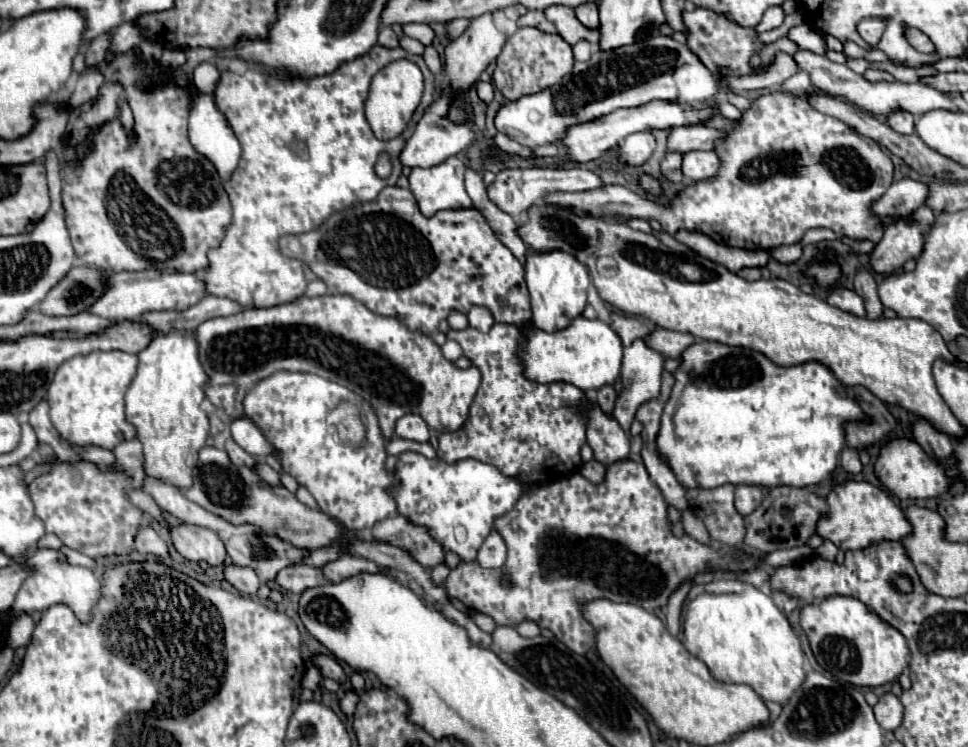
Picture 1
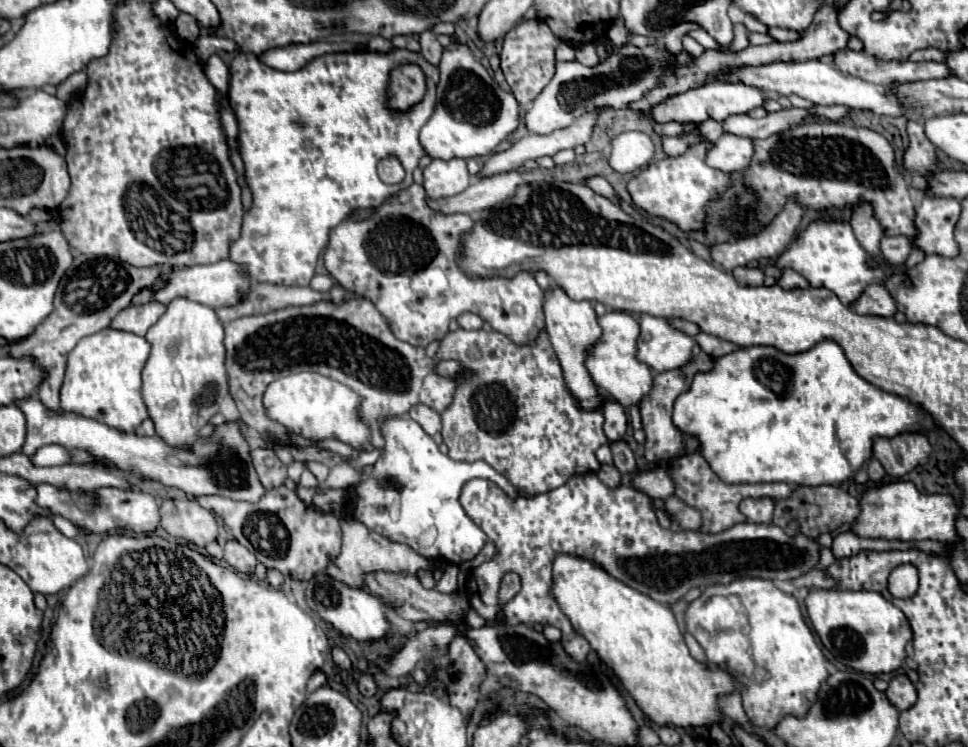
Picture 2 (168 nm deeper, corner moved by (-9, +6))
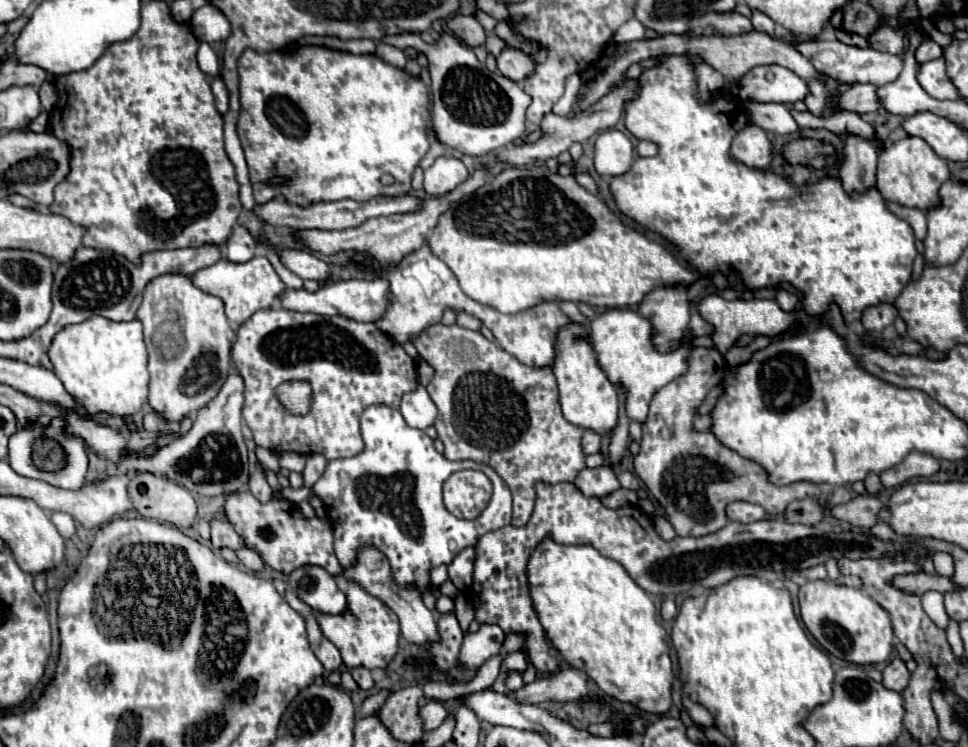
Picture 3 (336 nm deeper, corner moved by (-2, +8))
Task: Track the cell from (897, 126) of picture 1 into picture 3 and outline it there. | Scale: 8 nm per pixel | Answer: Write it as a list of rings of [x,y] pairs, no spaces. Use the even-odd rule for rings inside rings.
[[[905,136],[903,140],[887,146],[879,154],[879,164],[877,164],[877,190],[881,192],[883,198],[897,202],[901,206],[909,208],[919,208],[919,210],[929,210],[939,204],[939,186],[949,180],[949,168],[947,160],[939,158],[933,148],[917,138],[917,136]]]

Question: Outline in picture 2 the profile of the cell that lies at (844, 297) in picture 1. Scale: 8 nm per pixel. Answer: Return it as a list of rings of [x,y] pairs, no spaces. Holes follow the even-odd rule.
[[[870,286],[854,304],[854,310],[862,316],[892,318],[896,314],[896,302],[884,286]]]

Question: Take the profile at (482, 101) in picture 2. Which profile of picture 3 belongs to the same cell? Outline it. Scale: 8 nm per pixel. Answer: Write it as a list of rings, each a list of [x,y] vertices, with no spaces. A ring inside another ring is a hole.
[[[441,32],[433,44],[425,44],[419,34],[387,36],[387,44],[401,50],[413,46],[427,56],[433,94],[431,130],[441,144],[469,156],[485,156],[525,136],[525,110],[531,100],[513,80],[507,80],[501,72],[489,72],[465,42]]]

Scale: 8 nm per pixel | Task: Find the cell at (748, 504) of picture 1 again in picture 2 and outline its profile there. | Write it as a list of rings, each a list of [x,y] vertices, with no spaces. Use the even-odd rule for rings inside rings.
[[[746,498],[740,502],[740,512],[746,516],[748,522],[772,522],[772,512],[774,512],[774,500],[770,498]]]

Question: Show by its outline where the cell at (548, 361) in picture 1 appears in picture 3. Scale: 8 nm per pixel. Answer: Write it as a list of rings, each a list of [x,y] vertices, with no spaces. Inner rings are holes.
[[[613,308],[599,314],[595,320],[591,320],[589,328],[599,368],[607,374],[613,386],[625,390],[627,416],[643,422],[647,418],[651,396],[687,370],[687,356],[691,350],[681,346],[675,352],[657,352],[651,344],[651,324],[629,308]]]

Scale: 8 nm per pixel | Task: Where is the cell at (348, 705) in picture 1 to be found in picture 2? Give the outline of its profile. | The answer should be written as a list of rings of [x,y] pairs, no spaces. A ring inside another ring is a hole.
[[[362,674],[360,680],[358,680],[358,688],[360,688],[360,694],[362,696],[374,696],[376,694],[376,682],[374,682],[374,676],[372,674]]]

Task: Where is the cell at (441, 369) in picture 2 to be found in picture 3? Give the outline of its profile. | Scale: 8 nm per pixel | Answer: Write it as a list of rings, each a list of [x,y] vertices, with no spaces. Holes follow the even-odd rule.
[[[423,358],[417,360],[417,375],[423,386],[427,386],[427,382],[433,378],[434,370]]]

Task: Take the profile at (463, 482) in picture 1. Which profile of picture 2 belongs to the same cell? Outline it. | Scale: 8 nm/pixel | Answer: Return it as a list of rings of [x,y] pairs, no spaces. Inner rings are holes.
[[[410,416],[384,418],[380,422],[380,432],[384,438],[382,456],[374,464],[360,468],[360,482],[350,494],[350,514],[354,520],[392,542],[408,544],[416,554],[428,560],[440,556],[452,564],[472,560],[488,538],[458,504],[464,482],[472,478],[492,480],[510,498],[518,496],[516,488],[506,476],[482,460],[456,462],[442,454],[436,442]]]

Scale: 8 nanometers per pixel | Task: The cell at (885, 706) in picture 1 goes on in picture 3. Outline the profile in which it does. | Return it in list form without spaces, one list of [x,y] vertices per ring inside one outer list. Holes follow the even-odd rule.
[[[899,658],[891,660],[883,670],[883,686],[889,690],[895,690],[895,692],[903,692],[909,684],[909,678],[911,678],[911,674],[905,668],[905,662]]]

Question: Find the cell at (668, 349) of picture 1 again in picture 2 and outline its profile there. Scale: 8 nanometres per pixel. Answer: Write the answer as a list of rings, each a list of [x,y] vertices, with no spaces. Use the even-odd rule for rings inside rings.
[[[700,332],[698,336],[694,336],[694,340],[702,346],[702,350],[706,352],[706,354],[710,354],[712,358],[720,358],[720,356],[724,356],[724,354],[730,354],[730,352],[734,352],[734,350],[740,350],[740,346],[736,346],[736,344],[732,344],[732,342],[724,342],[724,340],[720,340],[720,338],[716,338],[716,336],[710,336],[710,334],[704,334],[704,332]]]

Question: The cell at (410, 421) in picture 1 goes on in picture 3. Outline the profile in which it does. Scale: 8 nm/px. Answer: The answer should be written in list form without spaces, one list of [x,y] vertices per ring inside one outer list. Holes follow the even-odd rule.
[[[419,386],[415,392],[409,392],[401,400],[401,414],[411,428],[425,430],[433,426],[437,418],[437,406],[429,398],[425,386]]]

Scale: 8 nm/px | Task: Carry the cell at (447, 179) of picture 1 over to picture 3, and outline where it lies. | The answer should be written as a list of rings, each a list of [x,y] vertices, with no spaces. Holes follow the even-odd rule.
[[[439,156],[427,170],[423,188],[429,196],[443,196],[457,188],[467,178],[467,168],[453,156]]]

